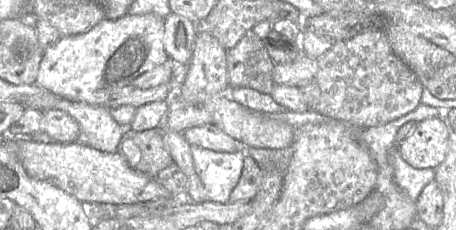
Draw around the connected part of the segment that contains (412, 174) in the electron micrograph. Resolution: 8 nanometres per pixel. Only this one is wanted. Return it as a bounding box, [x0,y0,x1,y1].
[391,148,435,201]

